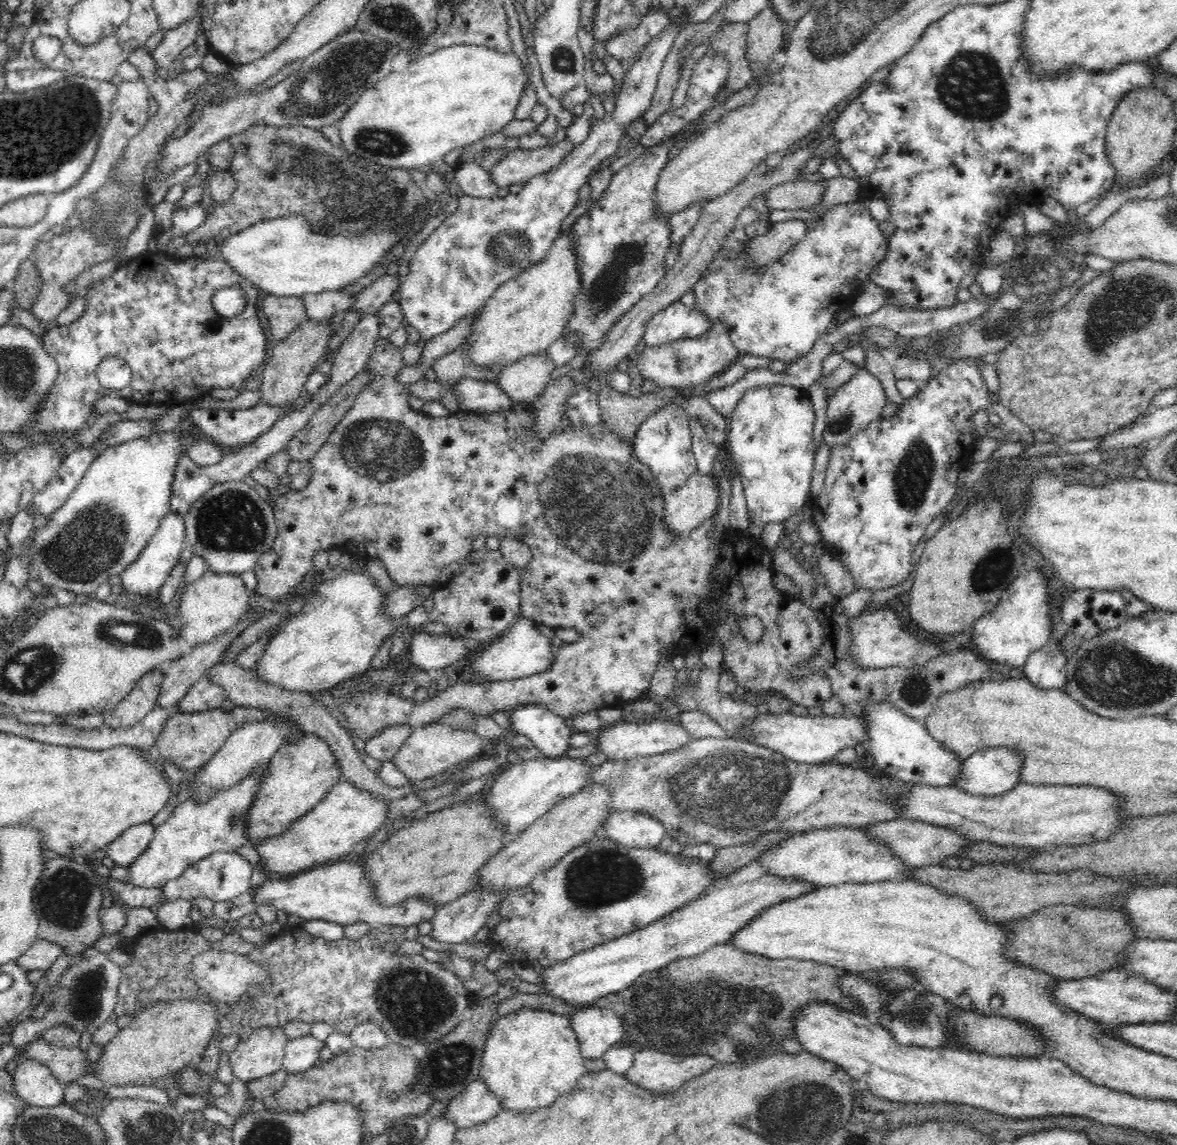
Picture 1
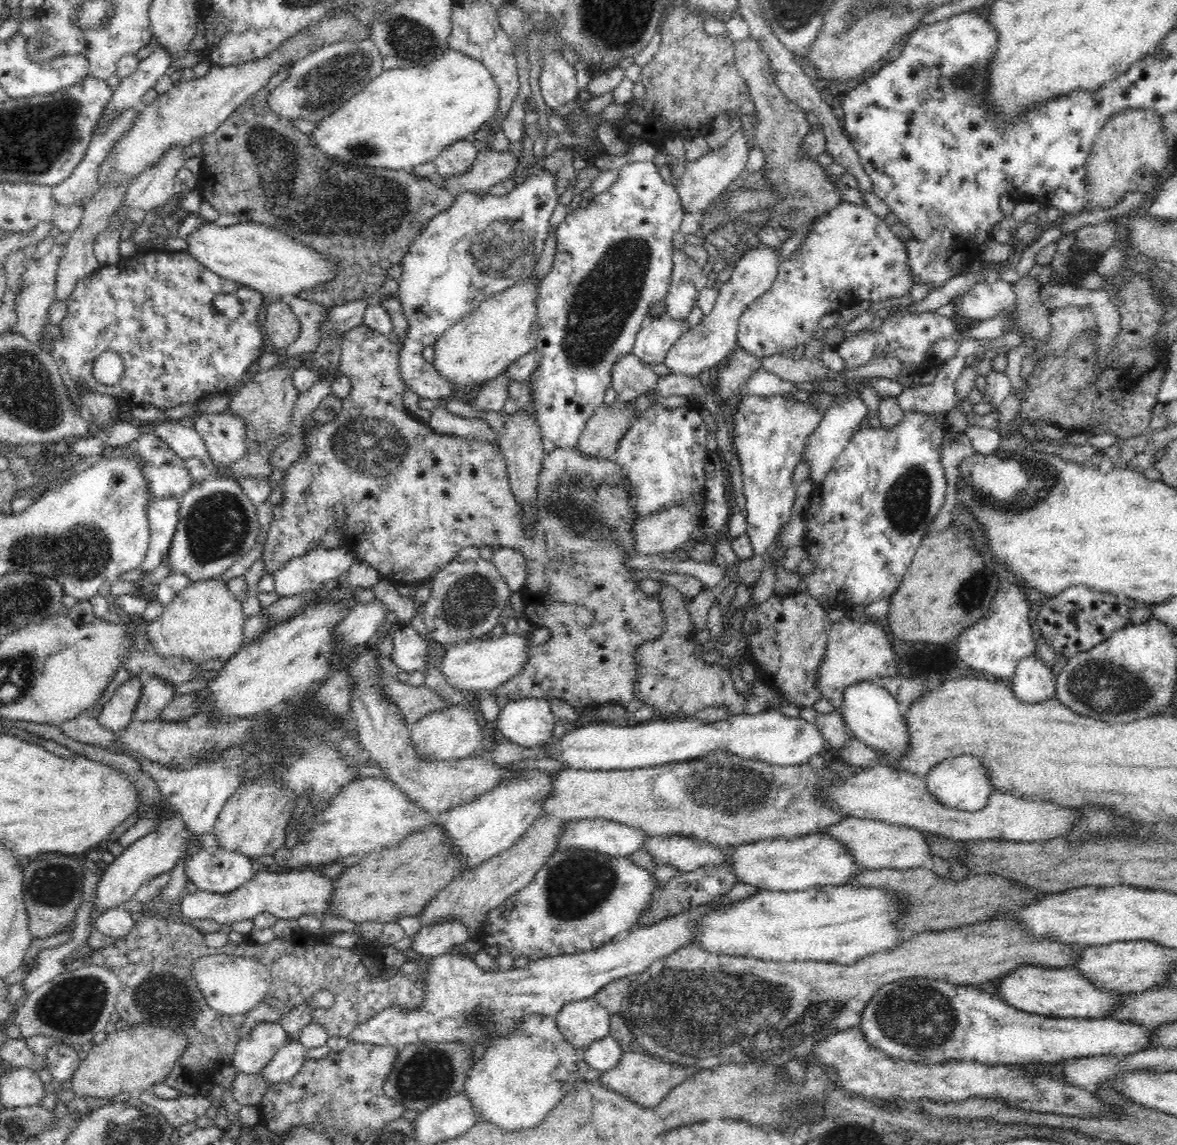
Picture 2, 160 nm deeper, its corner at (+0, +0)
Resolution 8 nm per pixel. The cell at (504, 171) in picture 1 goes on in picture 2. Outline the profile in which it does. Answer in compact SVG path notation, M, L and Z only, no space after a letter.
M480 151L463 175L444 180L445 188L453 193L488 191L507 176L515 174L518 154L512 151Z

